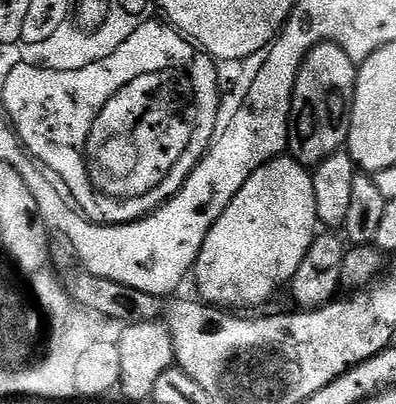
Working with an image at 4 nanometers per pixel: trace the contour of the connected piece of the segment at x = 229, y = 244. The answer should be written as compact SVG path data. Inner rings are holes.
M293 158L270 160L264 167L256 169L244 186L240 186L236 198L232 198L224 214L220 214L212 230L208 230L192 269L192 280L198 283L198 292L203 296L199 297L218 310L258 308L268 303L274 291L285 289L296 270L300 270L300 262L304 262L304 254L308 254L319 228L314 178L307 165L299 164Z

